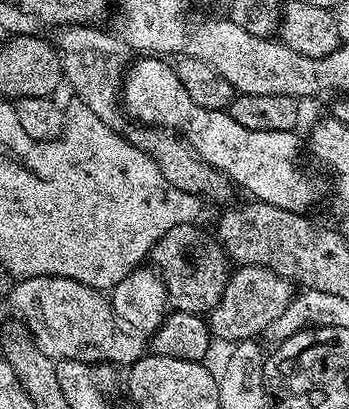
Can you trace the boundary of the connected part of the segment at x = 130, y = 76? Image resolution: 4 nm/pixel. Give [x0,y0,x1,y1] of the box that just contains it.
[122,56,320,212]

